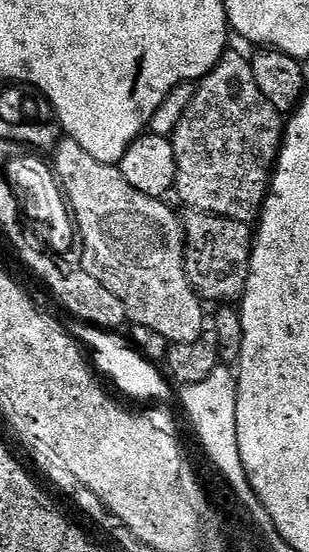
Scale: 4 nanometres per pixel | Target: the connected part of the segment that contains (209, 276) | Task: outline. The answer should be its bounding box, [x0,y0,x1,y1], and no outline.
[184,210,255,305]

